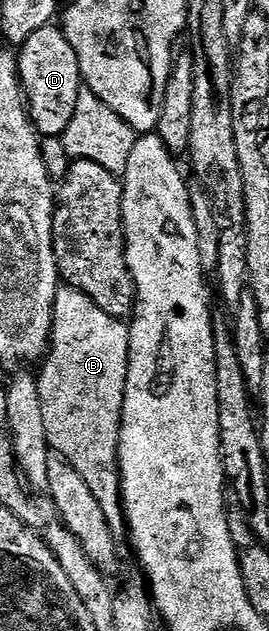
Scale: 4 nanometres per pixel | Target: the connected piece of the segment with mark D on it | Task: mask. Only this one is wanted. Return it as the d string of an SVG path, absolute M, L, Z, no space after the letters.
M50 23L34 31L25 44L20 46L17 58L17 76L25 91L29 115L42 138L60 138L64 134L71 123L71 115L75 115L75 103L83 88L81 68L75 51L64 32L55 26L56 24Z

